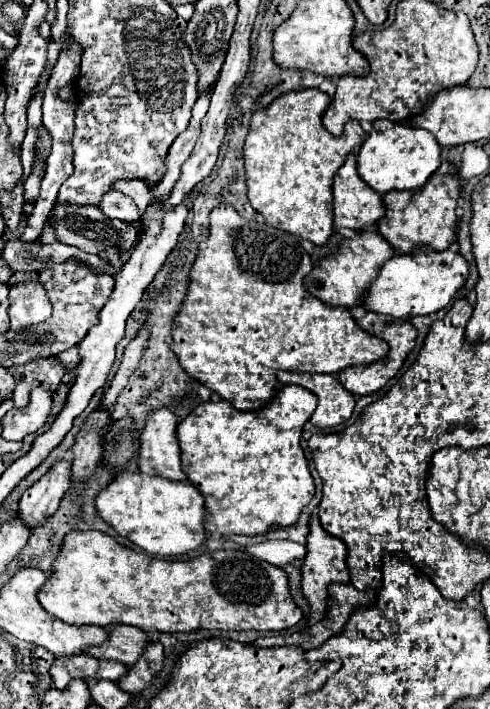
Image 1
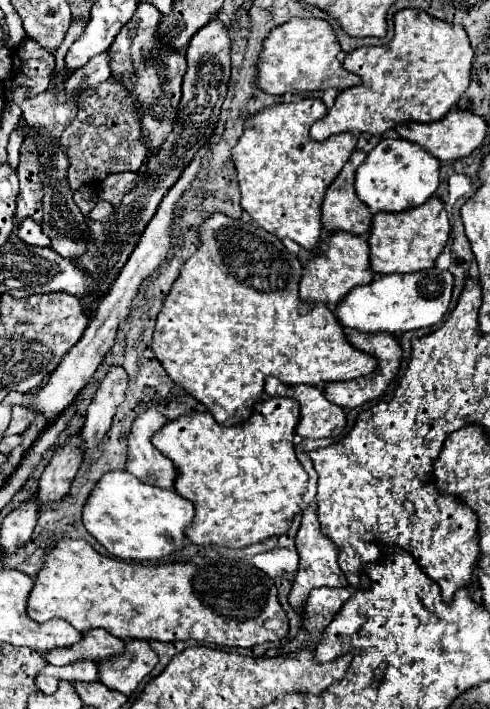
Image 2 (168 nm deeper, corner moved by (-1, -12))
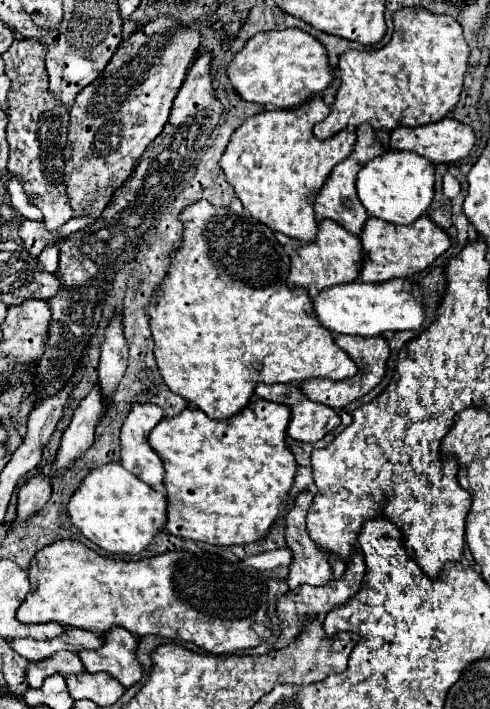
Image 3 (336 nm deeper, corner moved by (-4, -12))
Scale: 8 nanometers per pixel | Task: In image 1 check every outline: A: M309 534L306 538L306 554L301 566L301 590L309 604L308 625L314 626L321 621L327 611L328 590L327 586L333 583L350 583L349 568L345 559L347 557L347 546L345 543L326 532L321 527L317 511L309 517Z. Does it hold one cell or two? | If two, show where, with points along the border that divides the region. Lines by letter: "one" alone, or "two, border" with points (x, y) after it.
A: one

